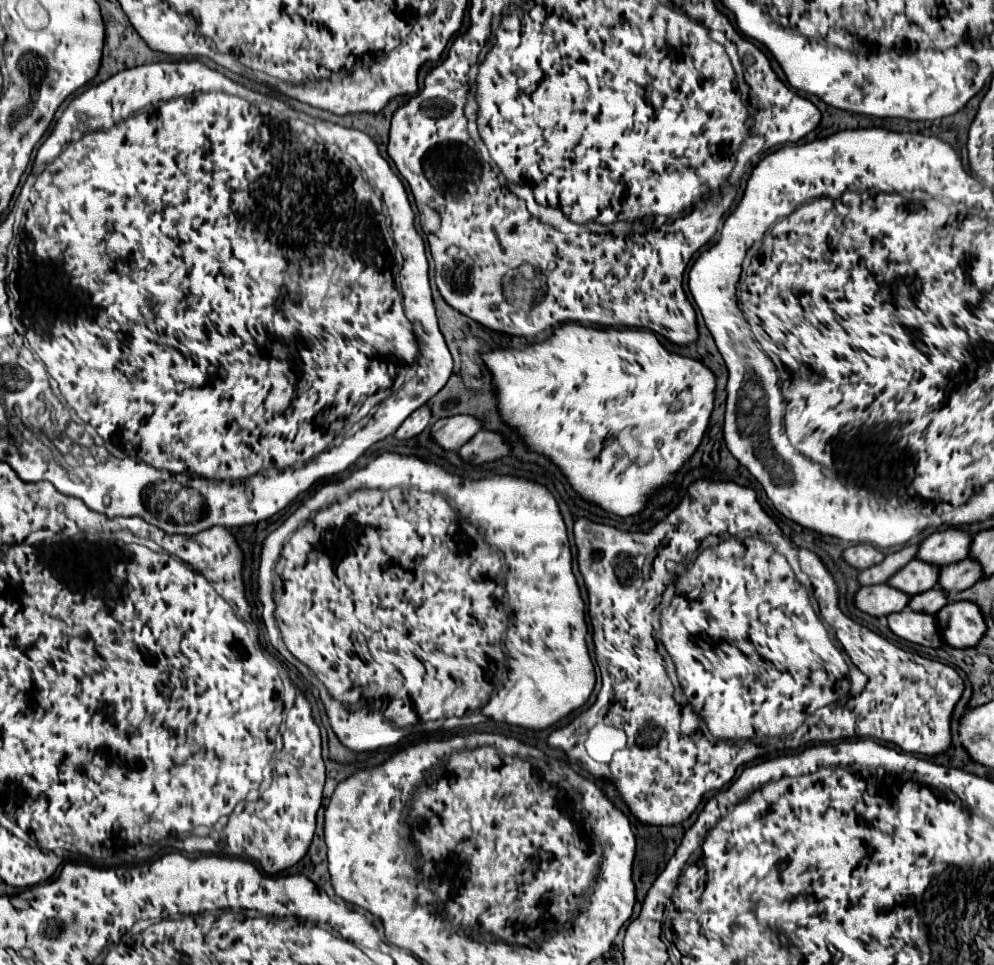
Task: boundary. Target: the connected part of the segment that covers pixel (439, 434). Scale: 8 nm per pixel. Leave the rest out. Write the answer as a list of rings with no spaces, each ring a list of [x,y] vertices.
[[[450,416],[450,418],[436,420],[432,424],[430,436],[442,450],[450,452],[466,444],[480,428],[482,424],[472,416]]]

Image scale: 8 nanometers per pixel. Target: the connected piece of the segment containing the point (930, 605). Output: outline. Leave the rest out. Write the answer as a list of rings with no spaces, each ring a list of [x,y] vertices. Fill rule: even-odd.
[[[930,588],[930,592],[920,592],[918,596],[912,596],[908,604],[910,610],[924,614],[934,614],[942,606],[946,606],[946,592],[942,592],[940,588]]]

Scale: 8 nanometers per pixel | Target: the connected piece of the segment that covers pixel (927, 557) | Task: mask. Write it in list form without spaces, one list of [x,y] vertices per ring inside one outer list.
[[[954,528],[938,530],[920,542],[914,558],[942,568],[946,564],[954,564],[968,558],[970,540],[972,536],[962,530],[954,530]]]

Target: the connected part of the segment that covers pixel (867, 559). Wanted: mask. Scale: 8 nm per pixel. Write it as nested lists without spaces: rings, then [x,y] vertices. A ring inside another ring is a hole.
[[[856,544],[856,546],[850,546],[842,552],[842,558],[846,564],[862,570],[862,568],[870,568],[878,562],[884,560],[884,554],[878,552],[876,548],[868,546],[868,544]]]

